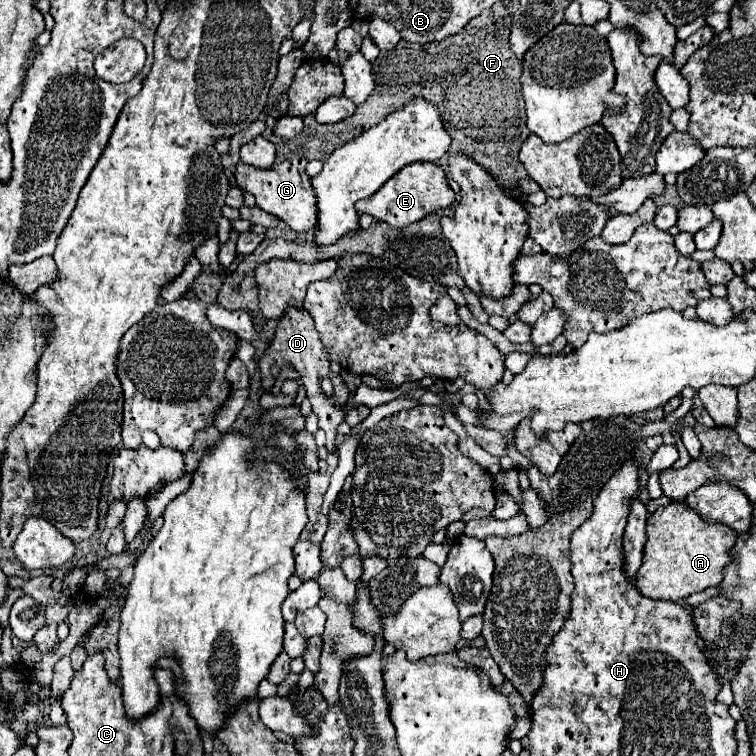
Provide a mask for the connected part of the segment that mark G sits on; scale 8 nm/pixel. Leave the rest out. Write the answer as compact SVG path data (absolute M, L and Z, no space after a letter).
M305 158L285 160L271 170L257 170L249 168L247 164L237 164L235 178L237 186L241 190L251 192L257 200L257 206L261 206L265 212L277 216L295 232L313 232L317 228L317 198L311 186L311 178L305 172L305 166L307 166Z

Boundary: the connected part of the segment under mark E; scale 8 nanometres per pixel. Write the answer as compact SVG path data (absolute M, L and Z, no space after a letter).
M417 162L417 164L407 164L405 168L401 168L401 172L397 172L397 176L393 176L393 180L385 182L371 198L359 200L355 204L355 208L357 208L357 212L371 214L391 226L403 228L403 226L409 226L417 220L425 218L427 214L435 212L437 208L447 208L453 200L455 200L455 192L451 190L443 168L439 168L433 162Z

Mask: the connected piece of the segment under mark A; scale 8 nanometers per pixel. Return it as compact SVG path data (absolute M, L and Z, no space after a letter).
M671 502L667 506L661 506L653 516L647 518L647 544L643 550L643 564L637 570L635 584L641 592L645 592L647 598L683 602L693 592L701 592L709 586L721 584L723 570L729 564L729 560L733 560L731 550L735 546L735 540L737 540L737 532L733 532L733 528L721 522L709 522L701 518L699 512L695 512L683 502Z

